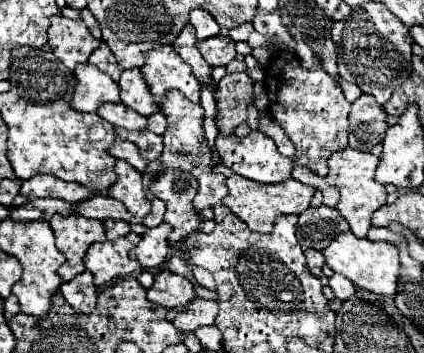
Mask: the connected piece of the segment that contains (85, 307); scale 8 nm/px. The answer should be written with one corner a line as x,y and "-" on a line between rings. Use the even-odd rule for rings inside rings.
88,270
72,278
70,282
64,282
60,286
60,292
66,298
66,302
80,314
90,314
96,306
96,286

